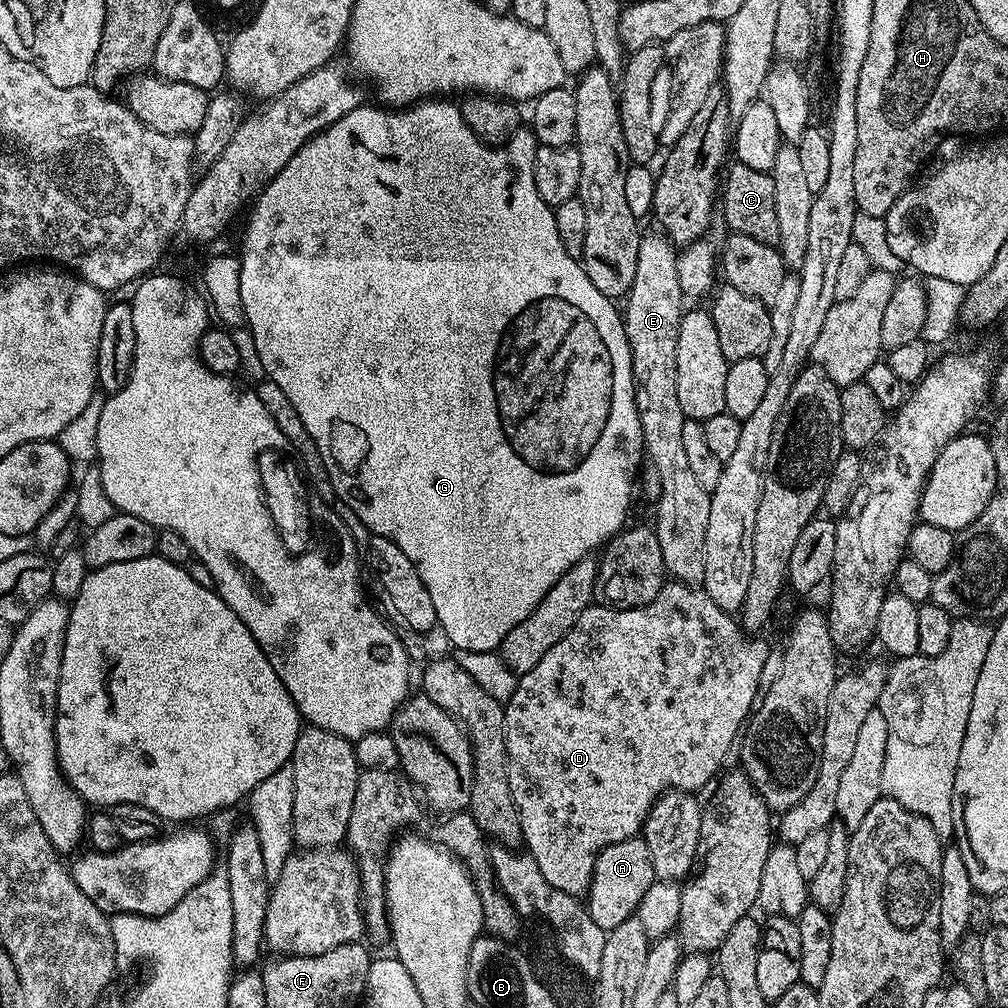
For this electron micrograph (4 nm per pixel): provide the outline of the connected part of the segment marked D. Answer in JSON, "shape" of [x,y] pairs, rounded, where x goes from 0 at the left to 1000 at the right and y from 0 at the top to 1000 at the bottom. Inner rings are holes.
{"shape":[[[663,577],[644,599],[636,603],[605,603],[588,598],[577,605],[564,627],[543,645],[528,665],[513,674],[510,688],[500,698],[504,779],[516,813],[519,840],[530,851],[530,855],[534,855],[534,863],[538,863],[538,871],[542,871],[546,879],[565,889],[578,890],[587,874],[592,847],[601,839],[609,839],[609,835],[636,828],[639,816],[653,791],[668,784],[690,788],[693,787],[693,782],[701,783],[711,773],[712,767],[719,761],[717,758],[722,745],[725,742],[727,745],[756,687],[754,670],[757,669],[758,658],[762,655],[762,639],[754,634],[758,633],[747,633],[739,627],[723,608],[708,598],[708,593],[704,593],[704,589],[700,589],[697,582]]]}

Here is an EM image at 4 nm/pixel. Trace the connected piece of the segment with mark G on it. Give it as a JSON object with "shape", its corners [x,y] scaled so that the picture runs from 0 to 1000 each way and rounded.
{"shape":[[[426,97],[426,98],[423,98],[423,99],[418,99],[418,100],[417,100],[417,102],[416,102],[416,103],[411,103],[411,104],[408,104],[408,105],[406,105],[406,106],[404,106],[404,107],[399,107],[399,108],[396,108],[396,109],[390,109],[390,108],[388,108],[388,107],[386,107],[386,106],[384,106],[384,105],[372,105],[372,106],[373,106],[373,107],[365,107],[365,106],[366,106],[366,105],[358,105],[358,106],[356,106],[356,107],[352,107],[352,108],[351,108],[351,109],[347,109],[347,113],[343,113],[343,114],[342,114],[342,115],[340,115],[340,116],[339,116],[339,117],[335,117],[335,121],[331,121],[331,122],[330,122],[330,123],[329,123],[329,124],[327,124],[327,126],[326,126],[326,127],[321,127],[321,128],[319,128],[319,130],[318,130],[318,131],[317,131],[317,132],[315,132],[315,134],[314,134],[314,135],[310,135],[310,136],[309,136],[309,137],[308,137],[308,138],[307,138],[307,139],[306,139],[306,140],[304,140],[304,142],[303,142],[303,143],[302,143],[302,144],[300,144],[300,145],[299,145],[299,147],[298,147],[298,148],[297,148],[297,149],[296,149],[296,151],[295,151],[295,152],[294,152],[294,153],[292,153],[292,157],[288,157],[288,161],[284,161],[284,165],[280,165],[280,169],[279,169],[279,170],[278,170],[278,172],[277,172],[277,173],[276,173],[276,174],[275,174],[275,175],[271,175],[271,176],[269,176],[269,178],[267,178],[267,179],[266,179],[266,180],[265,180],[265,182],[263,182],[263,183],[262,183],[262,184],[261,184],[261,186],[259,186],[259,188],[258,188],[258,189],[257,189],[257,191],[256,191],[256,193],[255,193],[255,194],[254,194],[254,195],[253,195],[253,198],[252,198],[252,201],[254,201],[254,203],[252,203],[252,204],[251,204],[251,206],[250,206],[250,211],[248,211],[248,212],[247,212],[247,214],[246,214],[246,223],[244,223],[244,224],[243,224],[243,226],[242,226],[242,239],[240,239],[240,240],[239,240],[239,242],[238,242],[238,250],[237,250],[237,249],[236,249],[236,257],[237,257],[237,259],[238,259],[238,292],[239,292],[239,294],[240,294],[240,308],[241,308],[241,309],[242,309],[242,321],[243,321],[243,322],[244,322],[244,326],[245,326],[245,325],[246,325],[246,329],[247,329],[247,331],[248,331],[248,332],[250,332],[250,341],[251,341],[251,343],[252,343],[252,344],[254,344],[254,353],[255,353],[255,355],[256,355],[256,356],[258,356],[258,361],[259,361],[259,363],[260,363],[260,364],[262,364],[262,370],[261,370],[261,372],[262,372],[262,373],[263,373],[263,374],[265,374],[265,376],[268,376],[268,377],[271,377],[271,379],[273,379],[273,381],[274,381],[274,382],[276,382],[276,384],[278,384],[278,385],[279,385],[279,387],[280,387],[280,391],[284,391],[284,395],[288,395],[288,400],[289,400],[289,401],[291,401],[291,402],[292,402],[292,407],[296,407],[296,415],[300,415],[300,423],[304,423],[304,431],[308,431],[308,435],[309,435],[309,436],[310,436],[310,437],[312,437],[312,438],[313,438],[313,438],[313,438],[313,452],[314,452],[314,453],[315,453],[315,454],[316,454],[316,456],[317,456],[317,455],[318,455],[318,456],[319,456],[319,457],[321,457],[321,464],[322,464],[322,466],[323,466],[323,467],[325,467],[325,474],[326,474],[326,476],[327,476],[327,477],[328,477],[328,478],[329,478],[329,484],[330,484],[330,486],[331,486],[331,487],[333,487],[333,492],[334,492],[334,493],[333,493],[333,494],[332,494],[332,495],[333,495],[333,496],[334,496],[334,497],[336,497],[336,499],[338,499],[338,500],[342,500],[342,501],[343,501],[343,502],[347,502],[347,506],[351,506],[351,510],[352,510],[352,511],[353,511],[353,513],[354,513],[354,514],[356,514],[356,515],[357,515],[357,516],[358,516],[358,517],[359,517],[359,519],[361,519],[361,520],[362,520],[362,522],[363,522],[363,523],[365,523],[365,527],[366,527],[366,529],[368,529],[368,531],[370,531],[370,532],[378,532],[378,533],[379,533],[379,534],[383,534],[383,535],[384,535],[384,536],[386,536],[386,537],[387,537],[387,538],[391,538],[391,542],[395,542],[395,546],[399,546],[399,550],[403,550],[403,554],[407,554],[407,558],[411,558],[411,565],[415,565],[415,573],[419,573],[419,577],[420,577],[420,578],[421,578],[421,580],[422,580],[422,581],[423,581],[423,585],[424,585],[424,586],[425,586],[425,588],[426,588],[426,589],[427,589],[427,593],[428,593],[428,594],[429,594],[429,595],[430,595],[430,597],[431,597],[431,609],[432,609],[432,610],[433,610],[433,617],[434,617],[434,620],[435,620],[435,623],[436,623],[436,626],[438,626],[438,625],[438,625],[438,626],[440,626],[440,631],[441,631],[441,633],[442,633],[442,634],[444,634],[444,635],[445,635],[445,637],[446,637],[446,638],[448,638],[448,639],[449,639],[449,641],[450,641],[450,642],[449,642],[449,644],[452,644],[452,645],[455,645],[455,646],[458,646],[458,647],[492,647],[492,646],[493,646],[493,644],[495,644],[495,641],[496,641],[496,638],[498,638],[498,637],[499,637],[499,634],[500,634],[500,633],[502,633],[502,629],[504,629],[504,628],[505,628],[505,627],[506,627],[506,625],[508,625],[508,624],[509,624],[509,623],[510,623],[510,622],[512,622],[512,621],[514,621],[514,619],[515,619],[515,618],[516,618],[516,617],[518,617],[518,616],[519,616],[519,615],[520,615],[520,614],[521,614],[521,613],[522,613],[522,612],[523,612],[523,611],[524,611],[524,610],[525,610],[525,609],[527,609],[527,607],[528,607],[528,606],[530,606],[530,604],[531,604],[531,603],[532,603],[532,602],[533,602],[533,601],[534,601],[534,600],[535,600],[535,598],[536,598],[536,597],[538,597],[538,593],[540,593],[540,592],[542,592],[542,589],[543,589],[543,587],[544,587],[544,586],[546,586],[546,584],[547,584],[547,582],[548,582],[548,581],[550,581],[550,579],[551,579],[551,578],[552,578],[552,577],[554,577],[554,575],[555,575],[555,574],[556,574],[556,573],[558,573],[558,571],[559,571],[559,570],[560,570],[560,569],[562,569],[562,568],[563,568],[563,567],[564,567],[564,565],[566,565],[566,563],[567,563],[567,563],[568,563],[568,562],[570,562],[570,560],[571,560],[571,559],[573,559],[573,557],[575,557],[575,556],[576,556],[576,555],[578,555],[578,554],[579,554],[579,553],[582,553],[582,552],[583,552],[583,551],[584,551],[584,550],[587,550],[587,549],[590,549],[590,548],[591,548],[591,547],[589,547],[589,546],[590,546],[590,544],[591,544],[591,543],[593,543],[593,544],[592,544],[592,545],[594,545],[594,544],[595,544],[595,543],[596,543],[596,541],[598,541],[598,540],[599,540],[599,539],[600,539],[600,538],[602,538],[602,537],[604,537],[604,536],[606,536],[606,535],[607,535],[607,533],[608,533],[608,532],[610,532],[610,531],[611,531],[611,529],[612,529],[612,528],[614,528],[614,527],[616,527],[616,525],[618,525],[618,524],[619,524],[619,523],[620,523],[620,520],[621,520],[621,517],[619,517],[619,515],[621,515],[621,514],[622,514],[622,512],[623,512],[623,499],[625,499],[625,498],[626,498],[626,496],[627,496],[627,475],[629,475],[629,474],[630,474],[630,472],[631,472],[631,467],[633,467],[633,466],[634,466],[634,464],[635,464],[635,456],[636,456],[636,460],[637,460],[637,457],[638,457],[638,456],[639,456],[639,455],[640,455],[640,452],[641,452],[641,450],[640,450],[640,448],[639,448],[639,446],[638,446],[638,443],[639,443],[639,436],[638,436],[638,435],[637,435],[637,419],[636,419],[636,418],[635,418],[635,416],[634,416],[634,415],[633,415],[633,407],[632,407],[632,406],[631,406],[631,383],[630,383],[630,381],[628,381],[628,380],[627,380],[627,352],[626,352],[626,351],[625,351],[625,343],[624,343],[624,342],[623,342],[623,336],[622,336],[622,335],[621,335],[621,327],[620,327],[620,326],[619,326],[619,319],[618,319],[618,316],[617,316],[617,310],[616,310],[616,307],[615,307],[615,306],[614,306],[614,305],[612,305],[612,303],[611,303],[611,306],[610,306],[610,304],[609,304],[609,303],[607,303],[607,302],[610,302],[610,301],[608,301],[608,299],[607,299],[607,298],[606,298],[606,297],[604,297],[604,295],[602,295],[602,294],[598,294],[598,292],[597,292],[597,291],[595,291],[595,289],[594,289],[594,288],[593,288],[593,284],[589,284],[589,280],[585,280],[585,276],[584,276],[584,275],[583,275],[583,273],[582,273],[582,272],[581,272],[581,268],[580,268],[580,267],[579,267],[579,264],[578,264],[578,261],[576,261],[576,259],[575,259],[575,258],[570,258],[570,257],[569,257],[569,256],[565,256],[565,252],[562,252],[562,244],[558,244],[558,236],[554,236],[554,224],[550,224],[550,209],[549,209],[549,207],[548,207],[548,206],[547,206],[547,205],[546,205],[546,203],[545,203],[545,202],[543,202],[543,201],[542,201],[542,200],[538,200],[538,196],[537,196],[537,195],[536,195],[536,193],[535,193],[535,192],[534,192],[534,185],[530,185],[530,153],[531,153],[531,152],[532,152],[532,149],[533,149],[533,146],[534,146],[534,144],[533,144],[533,142],[532,142],[532,134],[530,134],[530,132],[528,132],[528,128],[527,128],[527,126],[524,126],[524,125],[517,125],[517,126],[516,126],[516,128],[515,128],[515,129],[513,129],[513,131],[512,131],[512,133],[511,133],[511,135],[507,135],[507,137],[506,137],[506,138],[505,138],[505,139],[504,139],[504,142],[503,142],[503,143],[501,143],[501,144],[499,144],[499,145],[489,145],[489,144],[487,144],[487,143],[479,143],[479,141],[478,141],[478,140],[477,140],[477,139],[476,139],[476,138],[475,138],[475,137],[473,137],[473,136],[472,136],[472,134],[471,134],[471,133],[470,133],[470,129],[466,129],[466,125],[462,125],[462,121],[461,121],[461,120],[460,120],[460,118],[459,118],[459,117],[458,117],[458,113],[457,113],[457,112],[456,112],[456,105],[455,105],[455,102],[452,102],[452,101],[449,101],[449,103],[447,103],[447,102],[448,102],[448,101],[449,101],[449,100],[448,100],[448,99],[447,99],[447,98],[444,98],[444,97]]]}

